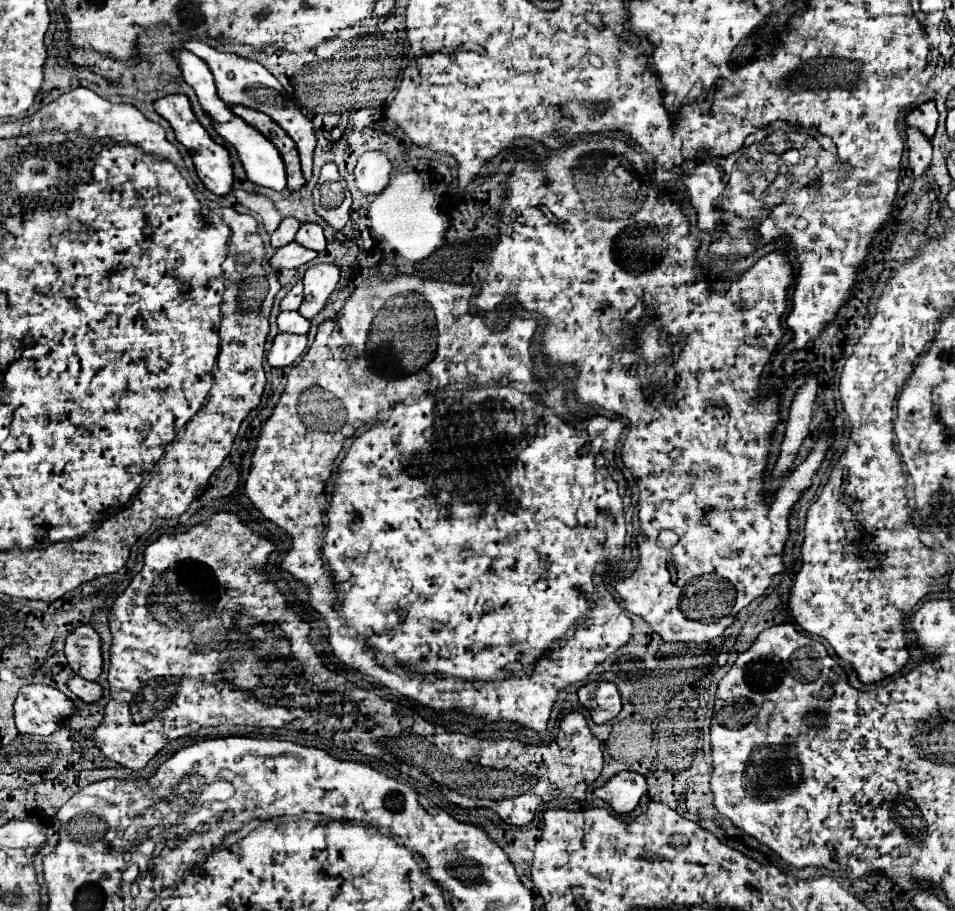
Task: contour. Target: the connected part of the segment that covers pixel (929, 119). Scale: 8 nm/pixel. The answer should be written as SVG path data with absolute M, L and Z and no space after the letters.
M928 100L920 106L916 106L908 116L906 116L906 124L920 128L924 132L926 138L932 138L936 132L936 124L938 124L938 110L934 100Z

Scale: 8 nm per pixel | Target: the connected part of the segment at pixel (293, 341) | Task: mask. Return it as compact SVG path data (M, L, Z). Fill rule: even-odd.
M280 332L272 342L272 348L268 352L268 362L272 368L290 366L296 362L296 358L304 354L304 350L306 350L306 336Z

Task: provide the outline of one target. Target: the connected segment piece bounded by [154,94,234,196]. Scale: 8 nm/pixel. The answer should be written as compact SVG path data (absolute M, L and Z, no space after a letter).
M170 94L162 100L158 100L154 104L154 110L170 122L170 126L174 128L174 134L176 134L176 140L180 144L184 144L194 160L194 166L196 166L196 174L198 178L204 182L204 186L218 194L218 196L226 196L230 190L232 190L232 184L234 184L234 170L232 170L232 160L230 160L230 154L224 146L216 144L208 132L202 128L202 124L196 120L194 112L192 112L192 106L190 106L190 100L184 96L184 94Z

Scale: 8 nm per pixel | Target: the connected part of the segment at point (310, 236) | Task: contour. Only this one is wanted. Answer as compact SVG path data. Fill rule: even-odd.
M302 224L298 234L296 234L296 242L302 244L304 248L322 252L326 248L326 238L324 238L324 230L318 224Z

